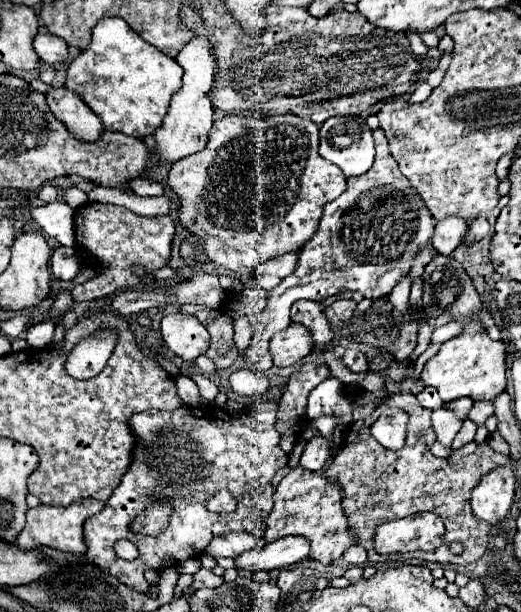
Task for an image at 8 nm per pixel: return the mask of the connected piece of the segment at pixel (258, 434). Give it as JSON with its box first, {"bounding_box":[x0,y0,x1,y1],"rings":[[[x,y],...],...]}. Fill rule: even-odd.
{"bounding_box":[85,406,289,592],"rings":[[[181,406],[175,412],[141,412],[131,418],[131,430],[137,434],[137,444],[133,450],[133,462],[129,468],[129,474],[121,480],[119,488],[113,492],[105,508],[91,516],[85,526],[85,544],[87,544],[87,560],[109,570],[115,578],[119,578],[125,586],[129,586],[135,592],[147,592],[149,584],[143,578],[145,570],[163,570],[167,566],[177,566],[185,558],[197,556],[205,552],[211,538],[227,534],[227,532],[253,532],[261,520],[261,510],[255,504],[255,498],[263,494],[263,488],[271,482],[271,478],[277,474],[279,468],[287,466],[289,456],[279,446],[279,432],[275,430],[275,410],[261,412],[261,410],[245,410],[241,414],[229,414],[219,406]],[[219,490],[229,490],[237,500],[237,510],[233,514],[211,514],[205,510],[205,500],[211,498]],[[151,502],[175,502],[175,512],[171,516],[169,528],[159,536],[141,536],[131,530],[133,518],[145,510]],[[119,538],[131,540],[137,550],[137,560],[121,560],[117,558],[113,544]]]}

